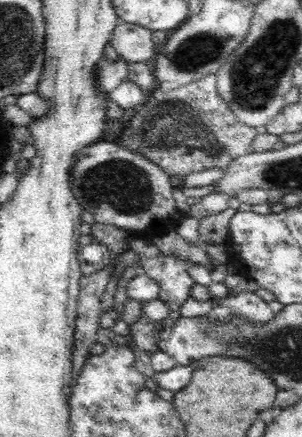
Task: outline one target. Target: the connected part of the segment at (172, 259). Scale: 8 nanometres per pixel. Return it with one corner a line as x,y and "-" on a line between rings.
158,253
152,258
143,258
141,262
141,272
160,284
158,299
171,311
179,310
196,286
188,270
185,260
174,255

